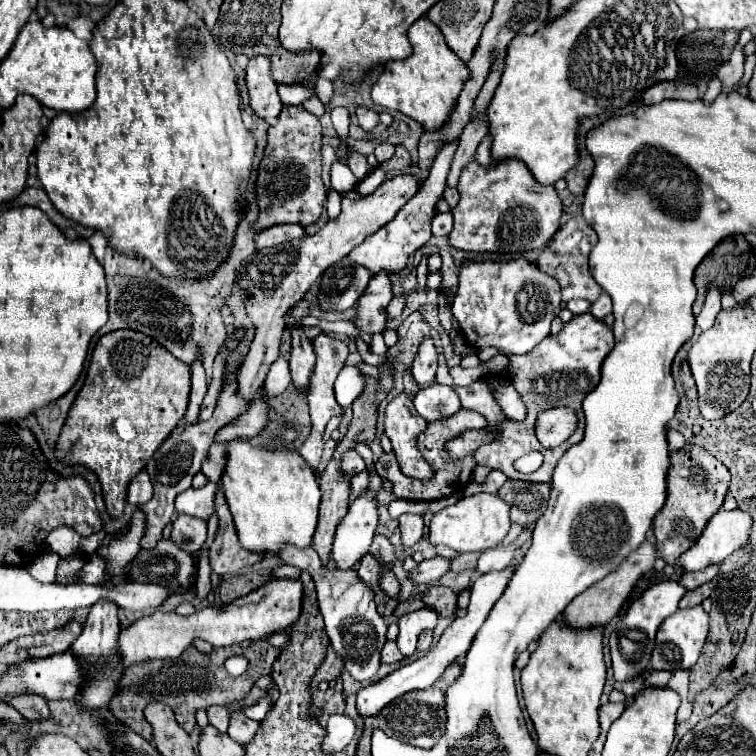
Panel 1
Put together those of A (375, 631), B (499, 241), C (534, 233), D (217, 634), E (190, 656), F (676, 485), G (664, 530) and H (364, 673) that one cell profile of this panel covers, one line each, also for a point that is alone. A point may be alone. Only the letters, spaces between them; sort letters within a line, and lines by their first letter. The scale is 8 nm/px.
A H
B C
D
E
F G

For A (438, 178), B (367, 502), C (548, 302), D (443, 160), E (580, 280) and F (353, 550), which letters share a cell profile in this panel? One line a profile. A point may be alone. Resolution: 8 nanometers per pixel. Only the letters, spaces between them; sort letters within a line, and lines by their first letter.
A D
B F
C
E

